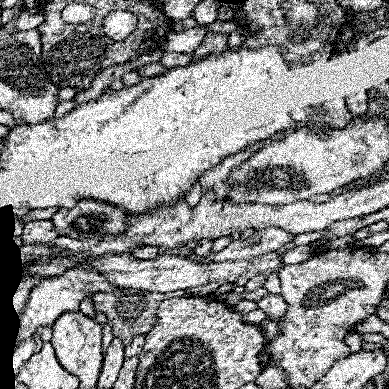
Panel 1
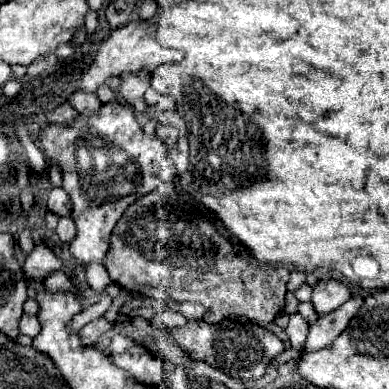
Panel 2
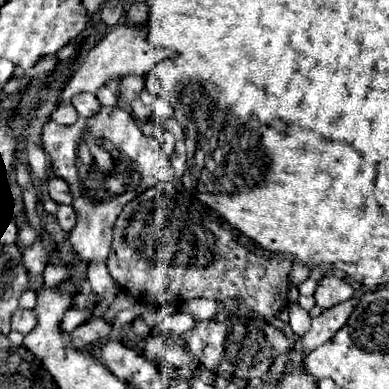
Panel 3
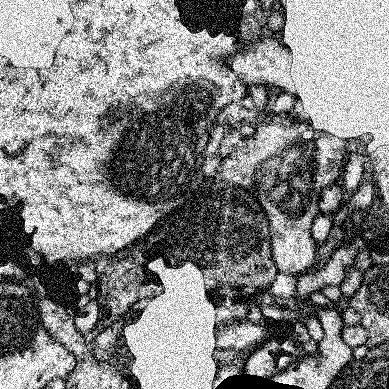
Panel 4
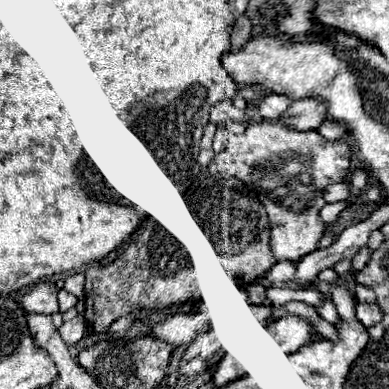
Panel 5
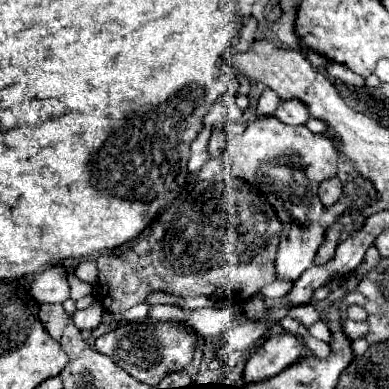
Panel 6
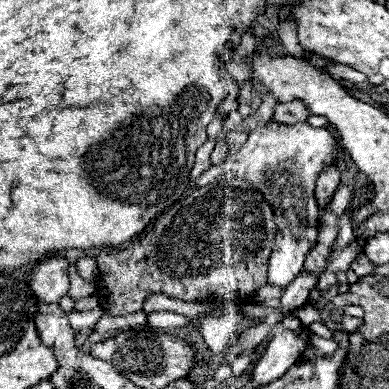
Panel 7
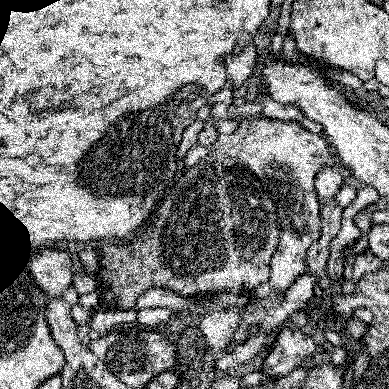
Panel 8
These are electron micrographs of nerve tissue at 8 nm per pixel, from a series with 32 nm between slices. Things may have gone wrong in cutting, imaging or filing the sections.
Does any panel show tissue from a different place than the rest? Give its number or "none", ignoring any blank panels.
1

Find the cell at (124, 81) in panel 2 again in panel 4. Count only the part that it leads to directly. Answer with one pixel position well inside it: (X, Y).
(261, 94)

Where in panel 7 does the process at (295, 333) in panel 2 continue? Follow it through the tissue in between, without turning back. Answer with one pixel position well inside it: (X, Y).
(80, 321)

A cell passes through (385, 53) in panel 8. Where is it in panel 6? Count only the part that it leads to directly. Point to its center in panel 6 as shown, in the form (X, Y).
(338, 22)

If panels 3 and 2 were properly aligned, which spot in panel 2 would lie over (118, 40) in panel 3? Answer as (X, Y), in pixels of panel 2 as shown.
(125, 41)

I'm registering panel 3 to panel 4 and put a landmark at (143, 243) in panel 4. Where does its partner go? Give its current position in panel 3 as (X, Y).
(238, 234)

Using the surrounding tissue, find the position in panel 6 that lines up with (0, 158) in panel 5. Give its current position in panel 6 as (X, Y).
(20, 157)

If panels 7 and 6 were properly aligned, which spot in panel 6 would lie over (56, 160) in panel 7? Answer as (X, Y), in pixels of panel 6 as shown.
(59, 171)

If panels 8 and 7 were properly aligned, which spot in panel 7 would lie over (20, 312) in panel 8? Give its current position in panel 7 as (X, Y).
(10, 317)

